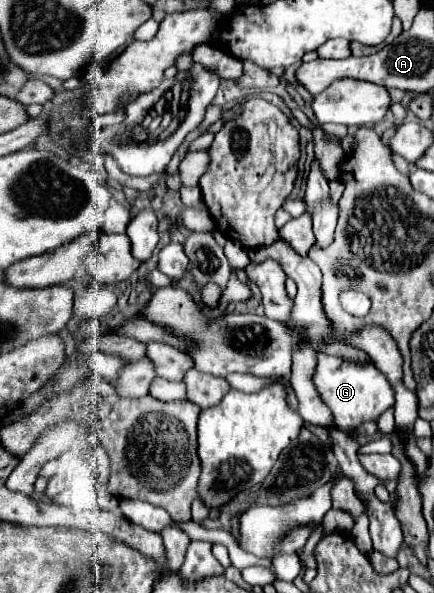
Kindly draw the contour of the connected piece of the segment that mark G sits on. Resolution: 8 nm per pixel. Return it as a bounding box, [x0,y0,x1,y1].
[314,353,394,433]

